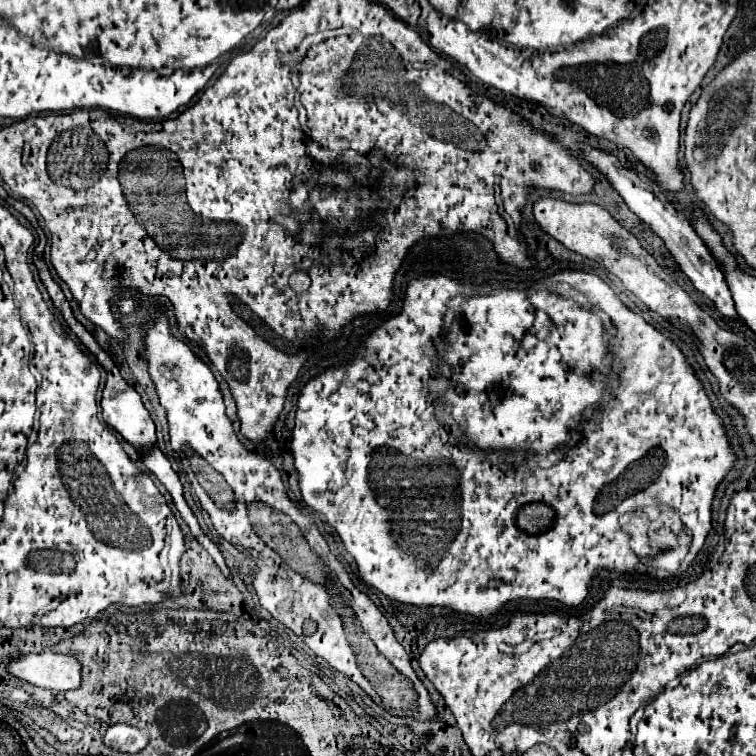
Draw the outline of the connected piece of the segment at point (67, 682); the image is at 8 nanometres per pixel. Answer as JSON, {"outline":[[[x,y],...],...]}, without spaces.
{"outline":[[[53,651],[29,653],[7,663],[7,673],[49,691],[71,691],[81,685],[81,663],[73,655]]]}

